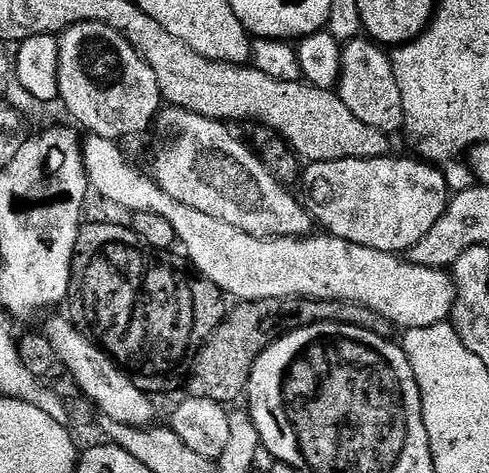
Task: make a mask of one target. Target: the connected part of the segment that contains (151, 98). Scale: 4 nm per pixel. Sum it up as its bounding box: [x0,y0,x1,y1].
[58,23,162,142]

